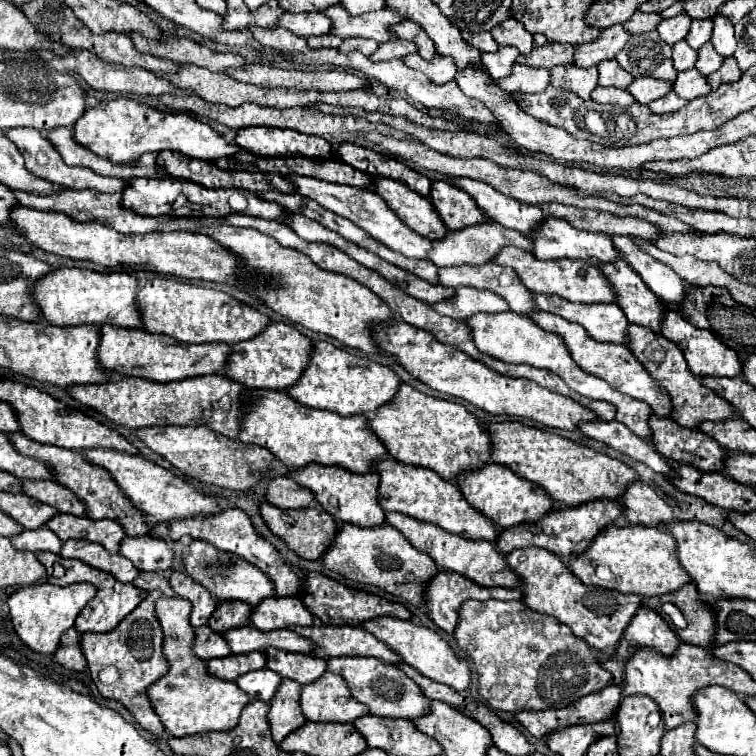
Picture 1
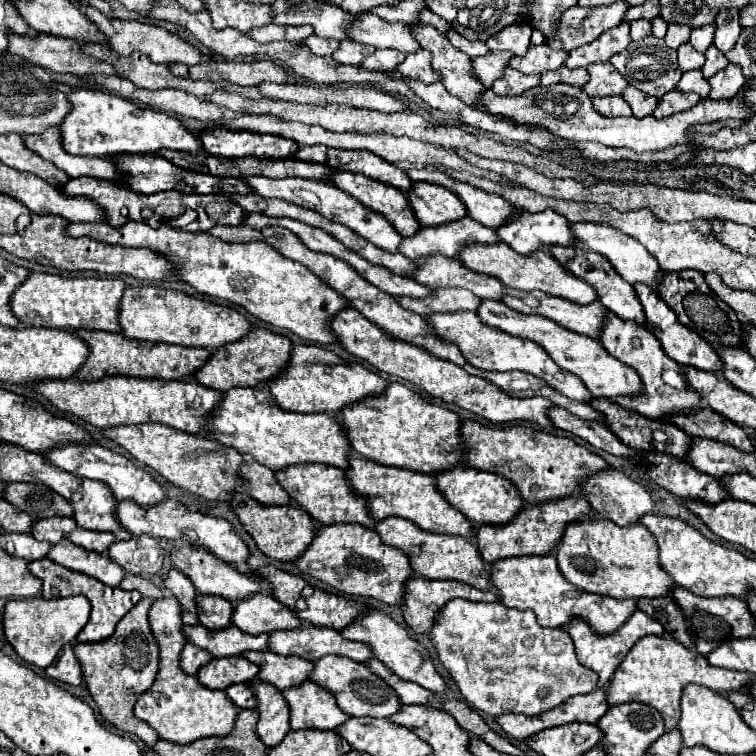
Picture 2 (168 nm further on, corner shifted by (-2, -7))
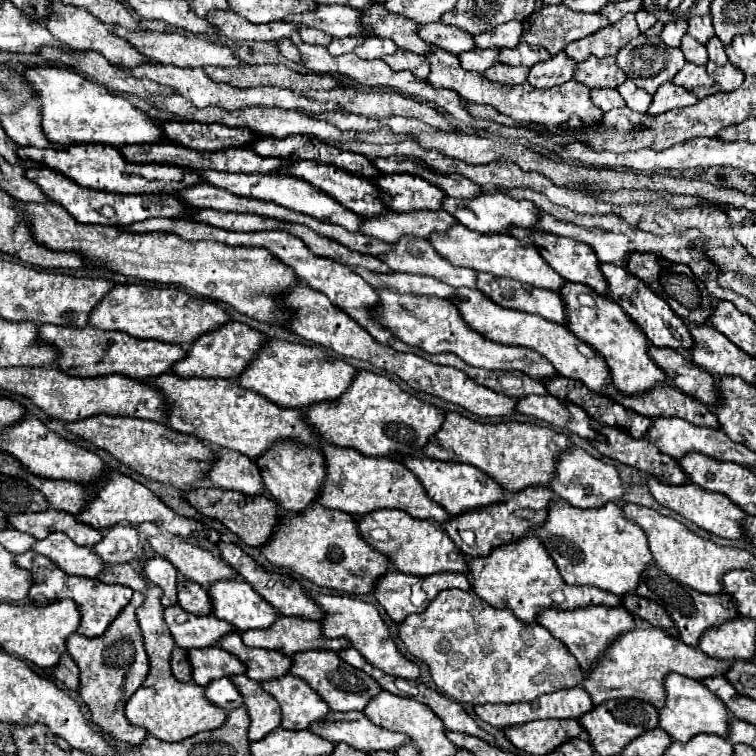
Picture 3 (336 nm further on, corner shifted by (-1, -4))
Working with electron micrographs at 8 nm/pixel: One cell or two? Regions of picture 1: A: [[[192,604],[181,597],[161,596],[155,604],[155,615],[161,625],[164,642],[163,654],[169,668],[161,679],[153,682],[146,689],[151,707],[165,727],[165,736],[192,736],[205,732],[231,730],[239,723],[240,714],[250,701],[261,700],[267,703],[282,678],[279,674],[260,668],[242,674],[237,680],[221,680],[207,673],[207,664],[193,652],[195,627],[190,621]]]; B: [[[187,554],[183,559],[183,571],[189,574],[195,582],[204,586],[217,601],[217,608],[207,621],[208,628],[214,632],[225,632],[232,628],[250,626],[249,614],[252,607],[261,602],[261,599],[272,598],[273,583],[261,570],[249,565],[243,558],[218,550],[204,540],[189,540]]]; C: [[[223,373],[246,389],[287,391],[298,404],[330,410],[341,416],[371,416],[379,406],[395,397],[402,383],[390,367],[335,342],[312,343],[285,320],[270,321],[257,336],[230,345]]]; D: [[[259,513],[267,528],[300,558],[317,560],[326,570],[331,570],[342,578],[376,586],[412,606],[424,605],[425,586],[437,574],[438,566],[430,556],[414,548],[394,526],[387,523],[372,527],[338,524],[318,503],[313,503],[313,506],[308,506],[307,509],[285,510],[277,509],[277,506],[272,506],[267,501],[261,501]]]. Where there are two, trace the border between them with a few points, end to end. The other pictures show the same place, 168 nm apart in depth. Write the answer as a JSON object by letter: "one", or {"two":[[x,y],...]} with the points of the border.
{"A":{"two":[[234,680],[234,683],[250,700]]},"B":{"two":[[218,603],[236,599],[252,606]]},"C":{"two":[[313,343],[312,349],[308,354],[308,362],[298,378],[286,390]]},"D":{"two":[[339,524],[328,548],[318,558],[319,560]]}}

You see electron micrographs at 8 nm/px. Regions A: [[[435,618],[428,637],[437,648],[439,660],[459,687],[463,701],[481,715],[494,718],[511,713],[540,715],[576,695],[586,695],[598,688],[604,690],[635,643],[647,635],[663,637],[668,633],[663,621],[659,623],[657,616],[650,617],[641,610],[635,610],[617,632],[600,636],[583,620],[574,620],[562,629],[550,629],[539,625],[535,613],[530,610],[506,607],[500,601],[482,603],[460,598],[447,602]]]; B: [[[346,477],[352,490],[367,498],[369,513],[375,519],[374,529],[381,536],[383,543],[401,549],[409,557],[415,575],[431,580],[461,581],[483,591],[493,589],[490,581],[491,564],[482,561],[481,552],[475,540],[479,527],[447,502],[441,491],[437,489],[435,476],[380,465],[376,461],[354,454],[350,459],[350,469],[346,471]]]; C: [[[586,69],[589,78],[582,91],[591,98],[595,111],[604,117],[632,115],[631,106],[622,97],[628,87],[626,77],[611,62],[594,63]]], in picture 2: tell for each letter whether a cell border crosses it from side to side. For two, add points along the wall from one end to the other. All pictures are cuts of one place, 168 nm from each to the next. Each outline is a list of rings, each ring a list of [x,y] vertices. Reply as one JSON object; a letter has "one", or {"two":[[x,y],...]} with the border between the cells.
{"A":{"two":[[562,627],[572,641],[576,658],[597,675],[598,681],[596,685],[598,687]]},"B":{"two":[[375,522],[395,515],[411,520],[429,532],[474,538]]},"C":{"two":[[621,96],[619,94],[595,95],[591,98]]}}

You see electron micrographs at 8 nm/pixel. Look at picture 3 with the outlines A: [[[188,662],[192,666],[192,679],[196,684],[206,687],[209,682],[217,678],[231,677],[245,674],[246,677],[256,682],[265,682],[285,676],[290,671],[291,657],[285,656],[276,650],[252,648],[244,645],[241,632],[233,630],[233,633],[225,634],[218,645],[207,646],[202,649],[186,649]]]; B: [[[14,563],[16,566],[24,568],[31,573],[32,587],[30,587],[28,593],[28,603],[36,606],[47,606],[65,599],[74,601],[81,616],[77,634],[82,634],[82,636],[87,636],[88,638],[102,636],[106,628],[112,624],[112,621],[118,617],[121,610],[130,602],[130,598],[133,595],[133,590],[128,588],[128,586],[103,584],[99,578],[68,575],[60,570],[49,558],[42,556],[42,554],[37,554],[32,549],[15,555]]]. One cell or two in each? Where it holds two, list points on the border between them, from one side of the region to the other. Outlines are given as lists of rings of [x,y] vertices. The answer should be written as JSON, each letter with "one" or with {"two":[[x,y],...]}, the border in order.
{"A":{"two":[[218,645],[232,653],[243,664],[245,667],[244,673]]},"B":"one"}

